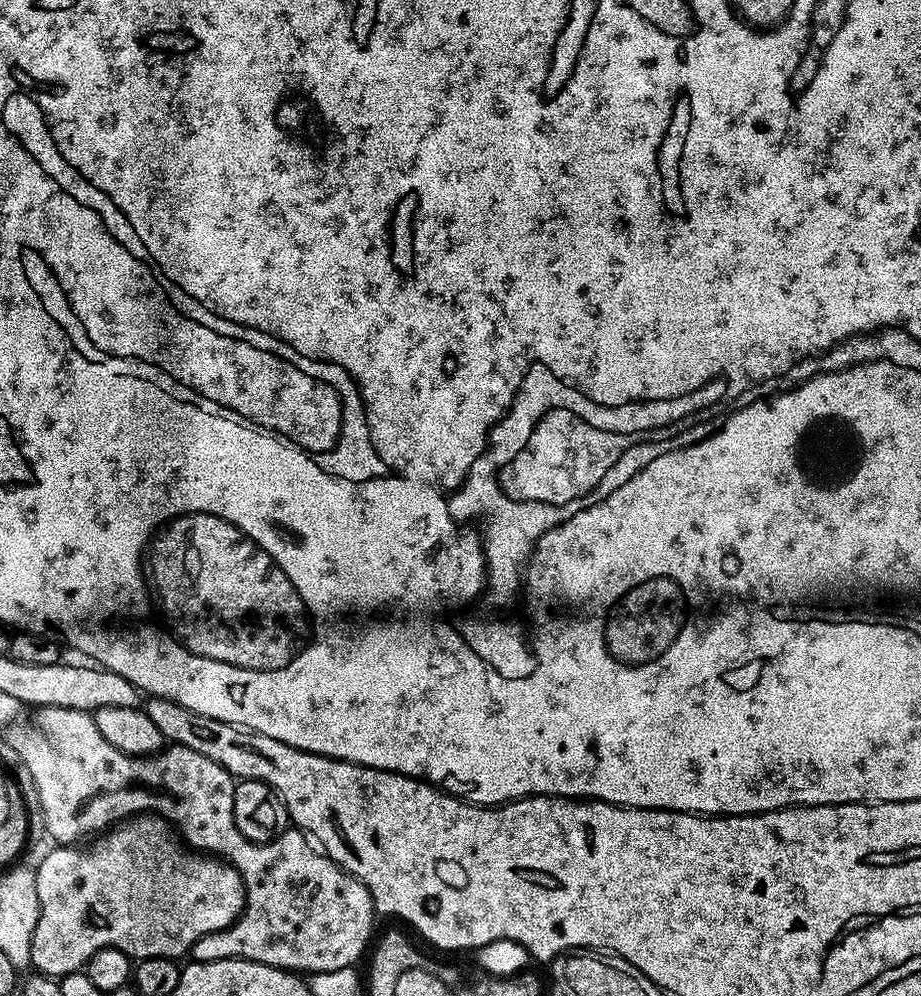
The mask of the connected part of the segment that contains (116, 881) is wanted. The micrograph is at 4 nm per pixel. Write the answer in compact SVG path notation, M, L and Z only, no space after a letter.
M140 814L135 818L129 818L117 823L111 830L105 831L99 838L93 839L88 849L83 852L80 846L56 846L53 852L48 852L40 860L40 865L35 865L38 906L40 917L32 936L31 967L39 975L51 978L63 978L79 973L88 963L88 959L98 950L103 948L117 948L128 957L137 961L149 960L151 956L176 958L180 951L185 951L186 946L192 945L196 940L201 940L206 934L223 932L231 924L237 923L240 913L244 910L246 893L244 891L244 879L239 876L231 864L213 858L208 854L201 854L182 843L181 837L174 831L173 825L167 820L155 814Z

